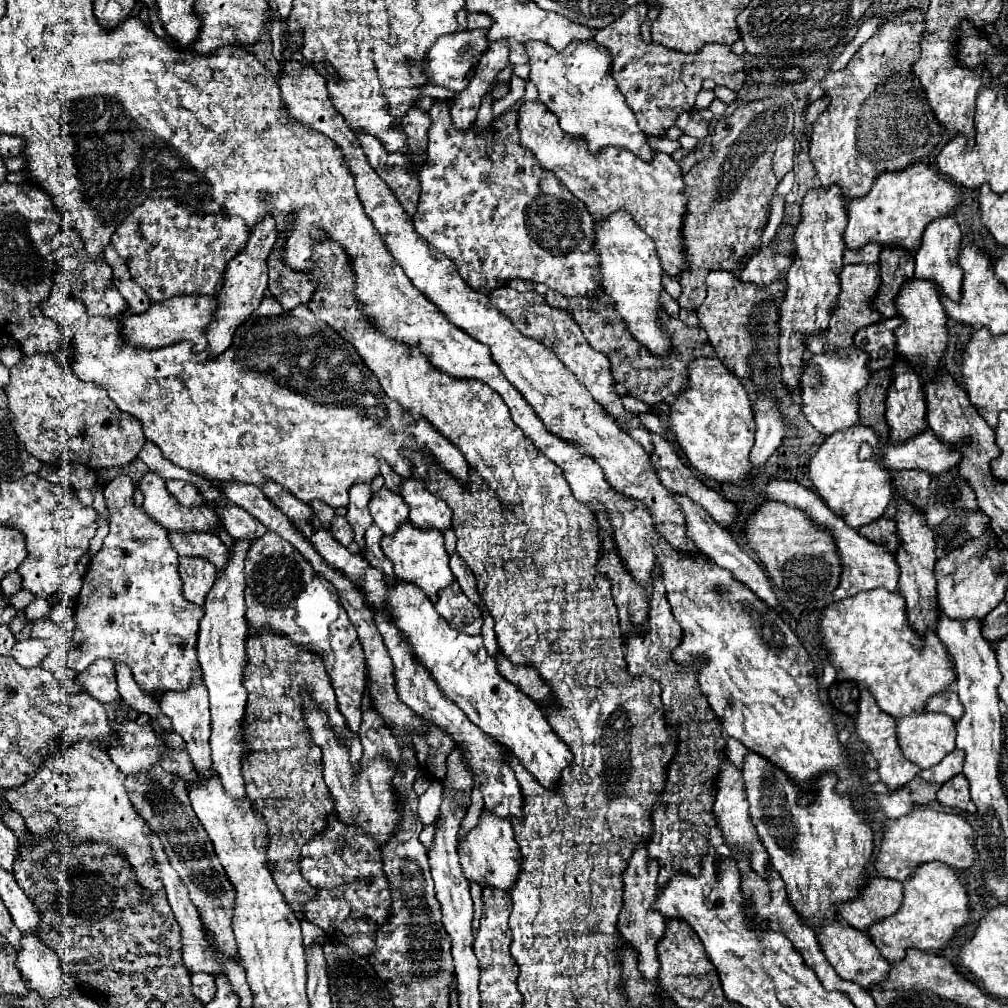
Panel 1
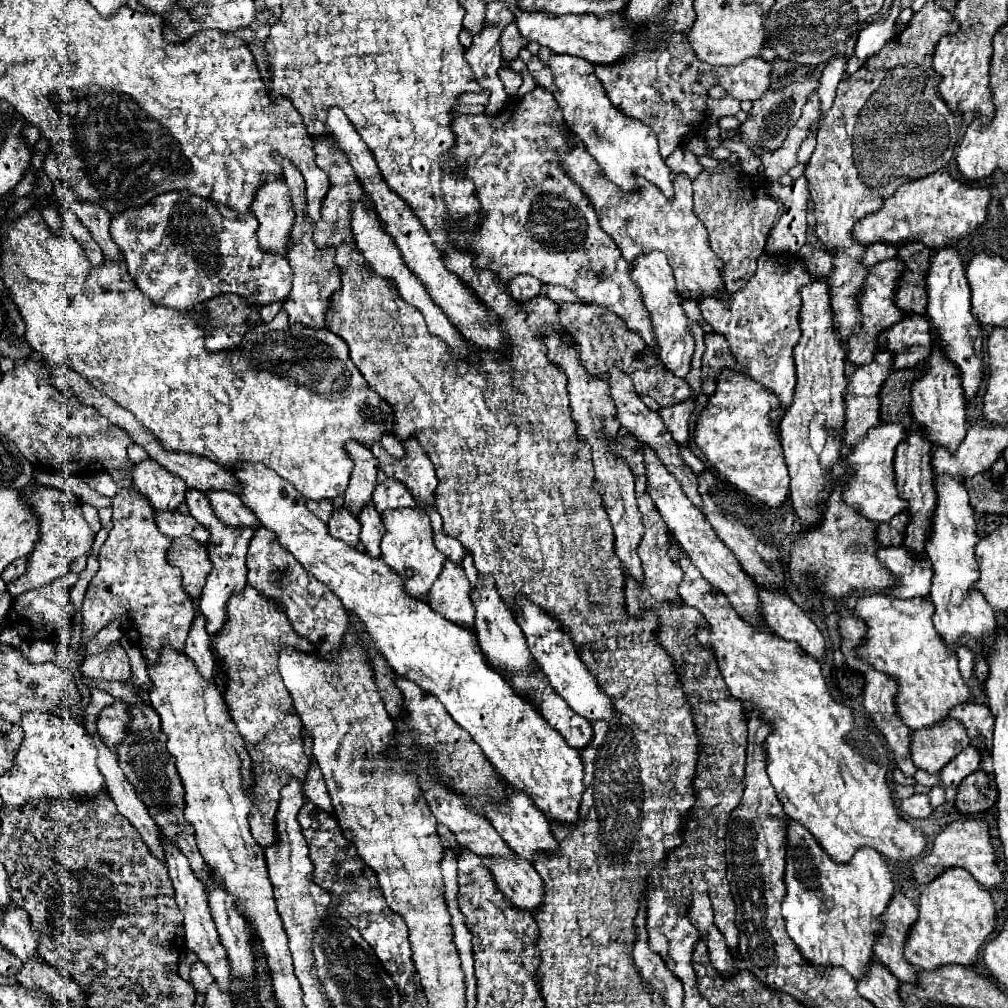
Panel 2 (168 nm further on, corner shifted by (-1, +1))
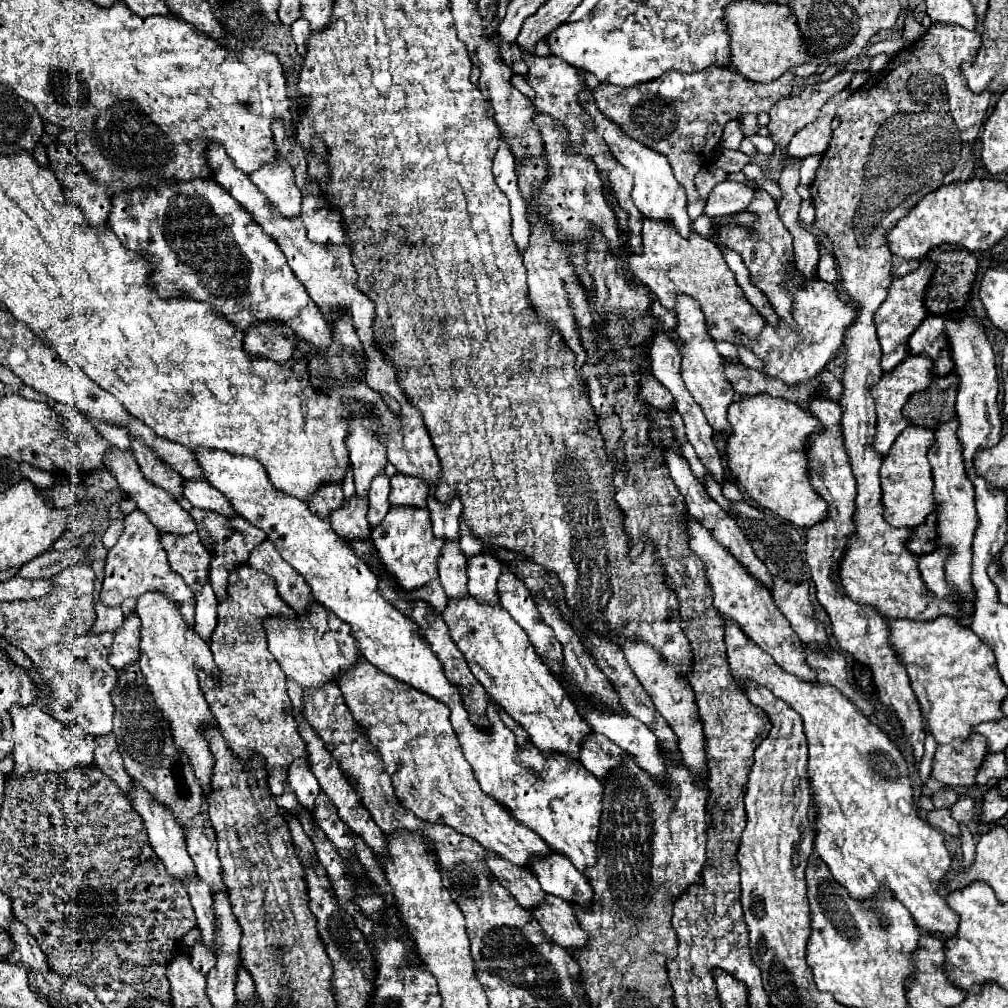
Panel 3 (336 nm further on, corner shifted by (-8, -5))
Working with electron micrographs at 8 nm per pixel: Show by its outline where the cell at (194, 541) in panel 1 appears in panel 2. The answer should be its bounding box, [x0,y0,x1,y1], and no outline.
[155,510,209,544]

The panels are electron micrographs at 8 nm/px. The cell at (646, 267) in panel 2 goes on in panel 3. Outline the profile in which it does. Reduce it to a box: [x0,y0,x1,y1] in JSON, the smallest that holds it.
[676,294,736,436]

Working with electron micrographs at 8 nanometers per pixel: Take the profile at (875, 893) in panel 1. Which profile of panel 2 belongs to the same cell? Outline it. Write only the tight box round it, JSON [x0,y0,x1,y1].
[873,892,917,982]

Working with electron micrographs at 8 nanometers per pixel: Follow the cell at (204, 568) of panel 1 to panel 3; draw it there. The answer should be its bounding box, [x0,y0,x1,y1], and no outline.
[160,532,210,592]

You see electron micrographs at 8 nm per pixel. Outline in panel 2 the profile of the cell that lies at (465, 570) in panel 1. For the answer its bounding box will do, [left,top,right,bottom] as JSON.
[433,532,465,566]

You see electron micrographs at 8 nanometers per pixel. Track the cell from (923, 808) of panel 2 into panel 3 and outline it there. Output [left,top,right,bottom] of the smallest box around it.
[928,808,962,838]

